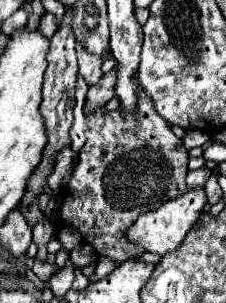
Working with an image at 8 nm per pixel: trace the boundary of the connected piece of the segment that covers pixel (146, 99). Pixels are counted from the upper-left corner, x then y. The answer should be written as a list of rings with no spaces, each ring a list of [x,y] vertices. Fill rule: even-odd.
[[[143,87],[137,89],[137,109],[125,111],[123,107],[115,111],[105,111],[103,107],[91,111],[85,117],[85,145],[81,147],[77,155],[77,163],[73,169],[73,175],[67,183],[65,195],[59,205],[59,221],[63,225],[79,229],[83,235],[83,241],[93,247],[93,251],[99,257],[109,257],[117,265],[141,257],[145,253],[143,247],[131,243],[125,233],[135,223],[135,219],[141,213],[157,209],[163,201],[175,199],[187,191],[185,175],[187,175],[187,149],[183,147],[183,141],[175,137],[169,123],[155,111],[151,97],[143,91]]]

